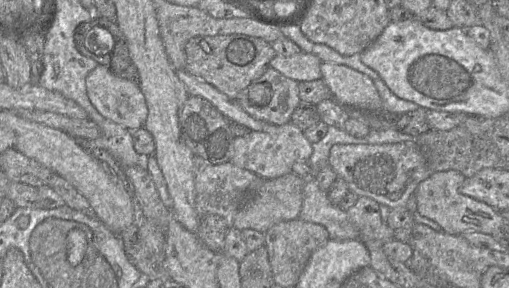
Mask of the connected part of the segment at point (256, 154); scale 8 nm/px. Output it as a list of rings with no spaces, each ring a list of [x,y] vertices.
[[[291,122],[284,125],[267,125],[263,131],[250,131],[242,137],[234,137],[230,162],[263,179],[274,179],[291,173],[296,162],[307,162],[312,154],[312,144],[303,131]]]

